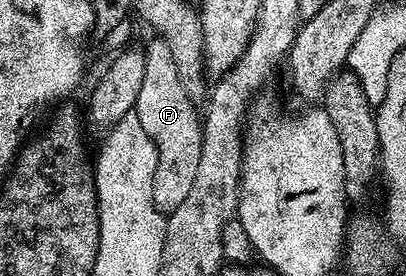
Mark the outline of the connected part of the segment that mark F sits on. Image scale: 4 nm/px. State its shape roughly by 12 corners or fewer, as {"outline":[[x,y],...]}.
{"outline":[[167,44],[143,53],[135,113],[157,149],[153,202],[179,208],[203,122]]}

